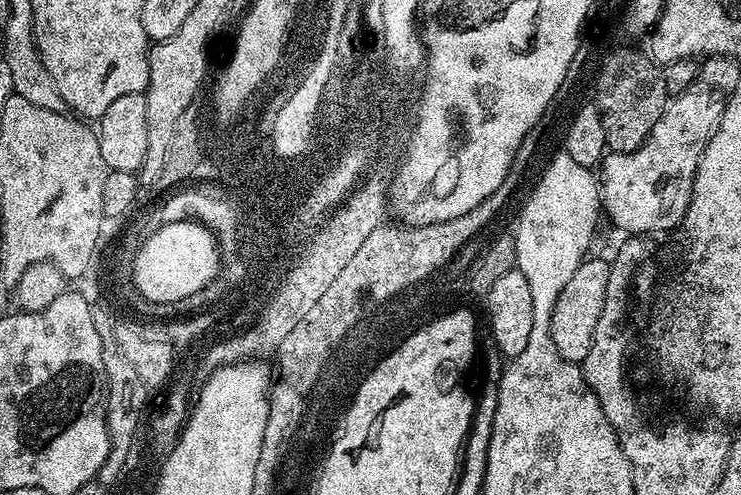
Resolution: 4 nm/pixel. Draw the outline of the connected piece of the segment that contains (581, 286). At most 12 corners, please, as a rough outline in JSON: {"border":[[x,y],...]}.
{"border":[[584,259],[550,322],[558,354],[582,362],[606,302],[609,261]]}

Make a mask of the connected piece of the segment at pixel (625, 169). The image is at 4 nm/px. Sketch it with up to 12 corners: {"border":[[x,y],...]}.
{"border":[[673,96],[633,152],[598,165],[624,234],[679,229],[724,100]]}

